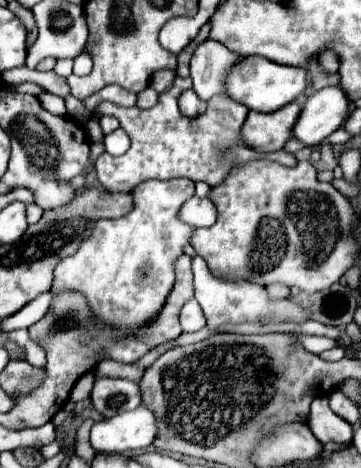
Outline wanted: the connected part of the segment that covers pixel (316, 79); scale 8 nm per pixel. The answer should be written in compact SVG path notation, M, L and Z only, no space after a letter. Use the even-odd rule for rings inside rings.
M312 61L310 67L308 67L308 79L310 79L310 89L318 91L318 89L322 89L322 87L338 85L338 79L340 79L340 77L338 77L338 73L334 73L334 75L326 75L326 73L318 67L318 63Z

